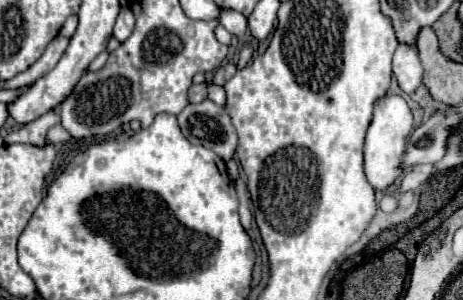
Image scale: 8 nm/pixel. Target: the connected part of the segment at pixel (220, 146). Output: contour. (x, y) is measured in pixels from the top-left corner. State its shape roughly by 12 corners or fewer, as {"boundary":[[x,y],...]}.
{"boundary":[[212,100],[178,114],[192,144],[214,150],[224,162],[238,136],[228,112]]}

